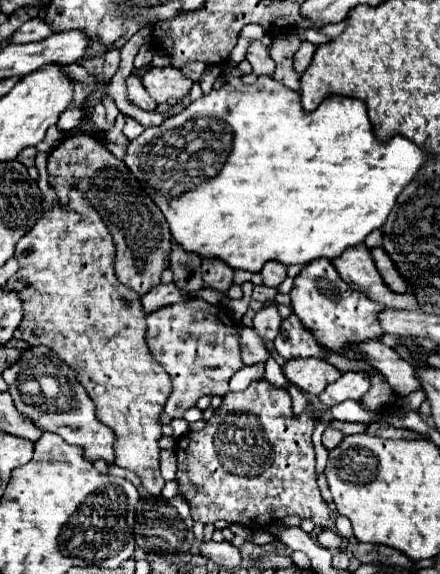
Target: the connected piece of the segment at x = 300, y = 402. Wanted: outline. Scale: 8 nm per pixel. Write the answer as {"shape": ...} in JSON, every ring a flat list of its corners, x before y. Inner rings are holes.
{"shape":[[291,384,288,387,288,392,291,395,293,402,293,412,298,415,303,411,310,411,308,408,309,402,304,393,295,385]]}

